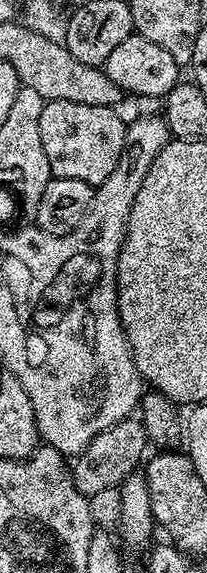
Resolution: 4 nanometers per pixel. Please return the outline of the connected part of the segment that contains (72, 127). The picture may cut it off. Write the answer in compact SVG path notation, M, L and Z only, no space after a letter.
M57 99L46 101L43 116L39 116L39 140L43 140L43 152L47 152L49 173L54 178L83 180L94 188L101 186L119 164L127 149L126 124L116 115L114 107L96 107Z

